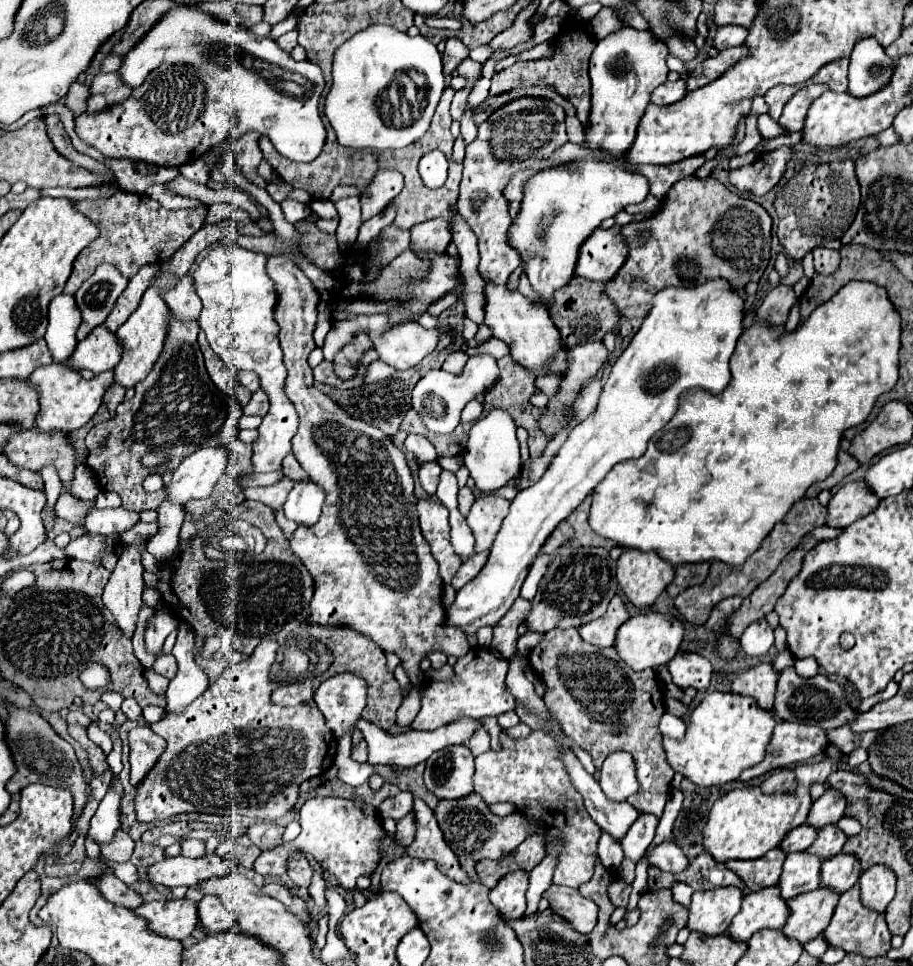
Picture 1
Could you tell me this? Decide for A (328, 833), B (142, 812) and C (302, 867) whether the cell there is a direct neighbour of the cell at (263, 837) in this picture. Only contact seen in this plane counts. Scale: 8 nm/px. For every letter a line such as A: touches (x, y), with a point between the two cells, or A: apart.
A: touches (273, 848)
B: touches (266, 819)
C: apart

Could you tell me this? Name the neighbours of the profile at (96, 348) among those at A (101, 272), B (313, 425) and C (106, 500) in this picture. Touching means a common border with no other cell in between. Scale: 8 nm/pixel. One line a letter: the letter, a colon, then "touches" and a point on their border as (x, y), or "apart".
A: touches (90, 331)
B: apart
C: apart

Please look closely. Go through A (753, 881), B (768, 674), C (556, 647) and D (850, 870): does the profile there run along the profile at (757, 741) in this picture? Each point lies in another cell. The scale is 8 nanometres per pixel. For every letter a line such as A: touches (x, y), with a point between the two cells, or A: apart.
A: apart
B: touches (751, 697)
C: touches (666, 757)
D: apart

